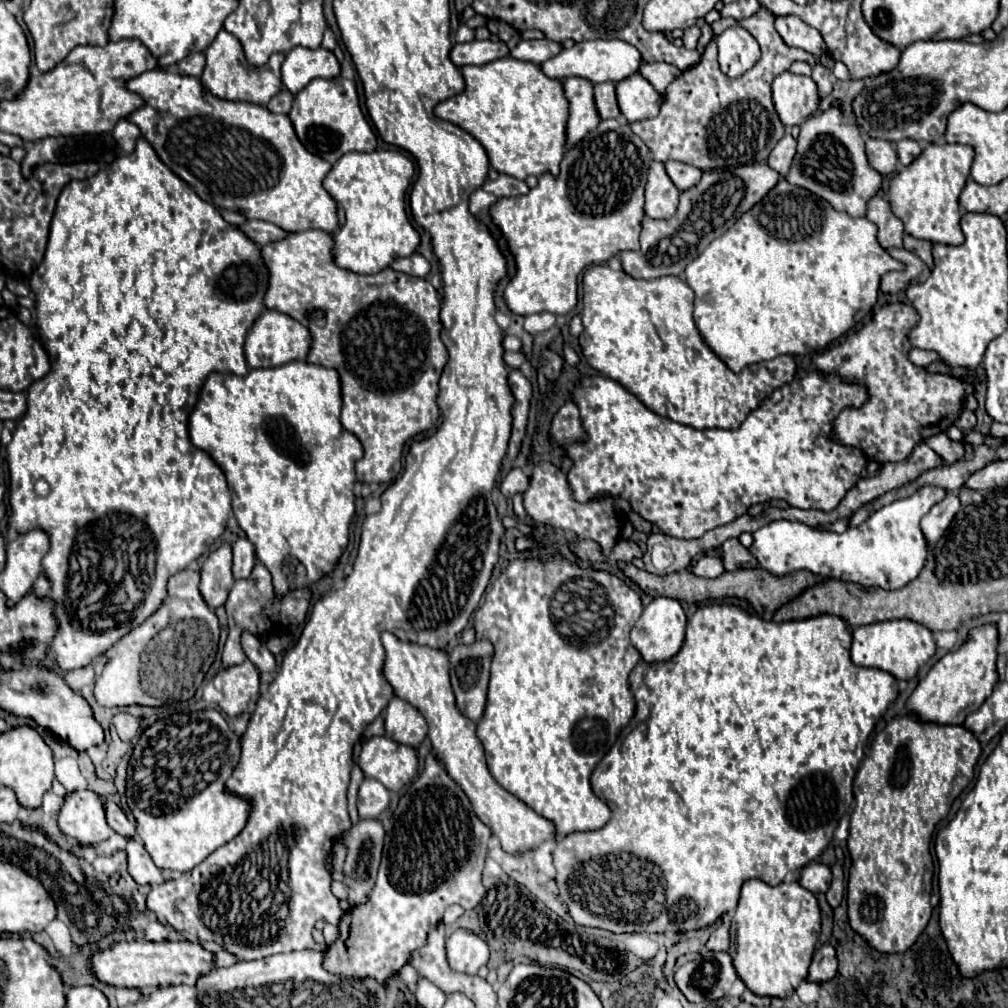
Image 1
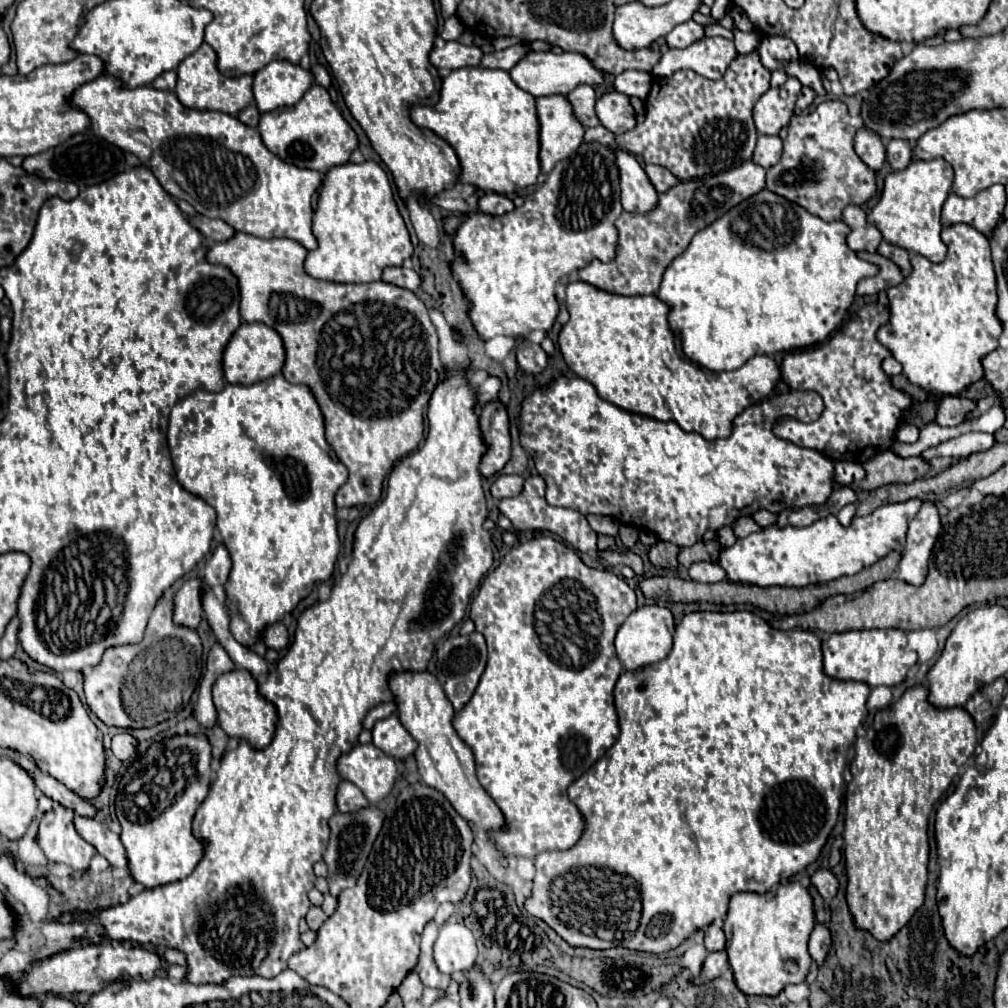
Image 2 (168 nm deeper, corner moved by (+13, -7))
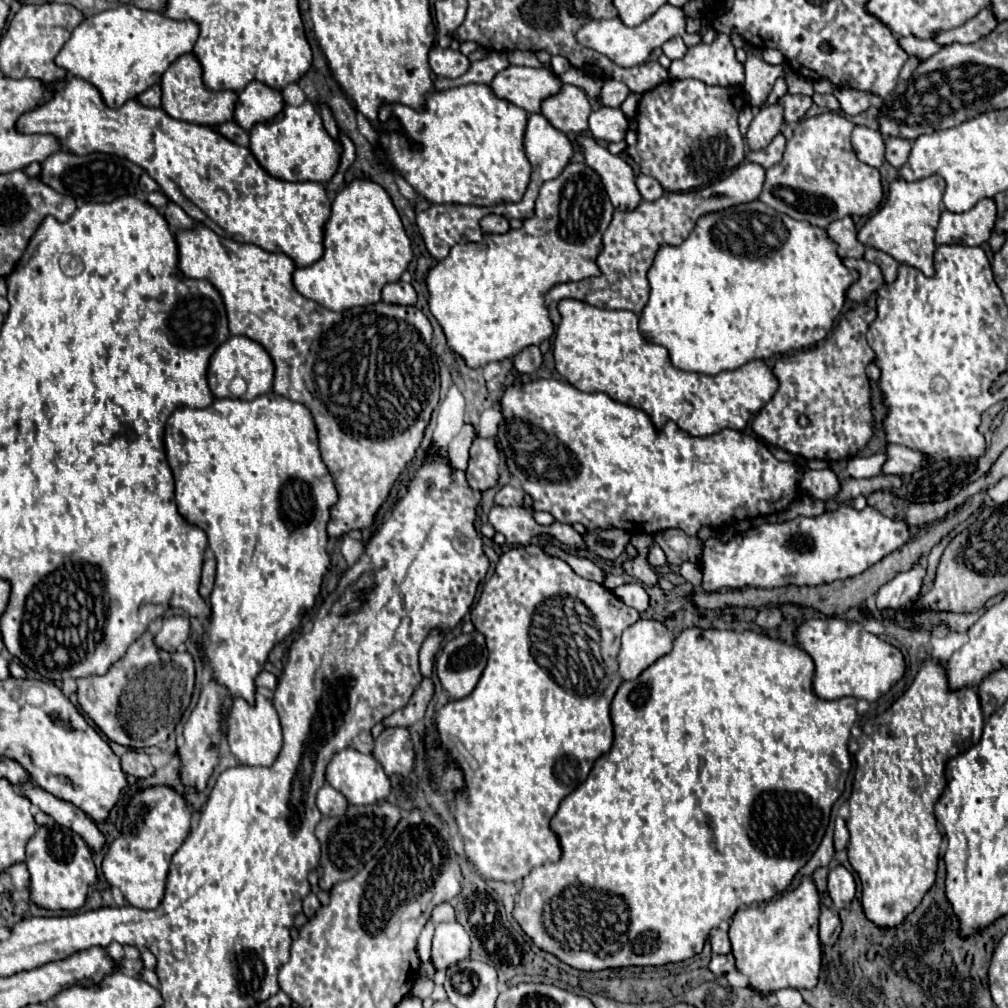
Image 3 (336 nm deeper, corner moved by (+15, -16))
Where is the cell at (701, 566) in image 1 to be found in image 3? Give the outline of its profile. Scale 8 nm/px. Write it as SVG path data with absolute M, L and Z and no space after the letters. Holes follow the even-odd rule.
M684 562L684 564L680 566L680 574L682 574L682 578L684 578L686 582L690 582L692 586L700 586L700 582L702 582L702 576L700 576L700 568L698 568L698 564Z

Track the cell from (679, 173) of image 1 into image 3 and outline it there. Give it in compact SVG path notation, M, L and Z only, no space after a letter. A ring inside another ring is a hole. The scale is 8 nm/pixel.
M640 174L636 178L636 186L638 186L642 200L658 200L664 194L664 188L660 186L660 182L656 178L650 178L644 174Z

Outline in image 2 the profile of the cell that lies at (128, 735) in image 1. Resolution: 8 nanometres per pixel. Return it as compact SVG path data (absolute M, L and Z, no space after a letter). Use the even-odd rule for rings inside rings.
M118 733L112 737L112 753L122 761L132 759L136 755L136 745L138 741L130 733Z

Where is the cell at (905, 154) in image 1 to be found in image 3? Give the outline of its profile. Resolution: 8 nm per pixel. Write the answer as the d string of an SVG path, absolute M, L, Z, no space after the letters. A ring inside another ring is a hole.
M888 138L886 140L886 160L898 170L910 156L912 142L904 138Z

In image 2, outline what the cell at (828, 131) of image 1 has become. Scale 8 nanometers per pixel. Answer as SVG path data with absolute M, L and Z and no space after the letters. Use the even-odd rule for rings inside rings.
M838 99L820 103L808 115L794 115L788 125L788 137L784 139L782 159L766 173L766 187L770 191L806 207L812 215L818 215L822 221L840 221L846 205L862 205L876 193L876 175L856 155L852 145L856 129L846 123L846 117L848 109Z

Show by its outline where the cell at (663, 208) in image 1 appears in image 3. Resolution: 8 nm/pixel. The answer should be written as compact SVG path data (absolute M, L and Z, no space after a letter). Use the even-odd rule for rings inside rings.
M578 136L578 146L584 154L584 162L600 176L614 208L636 208L642 196L634 182L634 172L630 164L608 152L608 148L600 146L592 136Z

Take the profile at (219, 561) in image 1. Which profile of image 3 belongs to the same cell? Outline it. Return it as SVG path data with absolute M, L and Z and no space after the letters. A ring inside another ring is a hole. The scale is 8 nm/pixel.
M172 616L172 618L164 620L162 630L154 636L154 644L160 650L174 652L174 650L180 650L184 646L188 634L190 634L188 618L186 616Z

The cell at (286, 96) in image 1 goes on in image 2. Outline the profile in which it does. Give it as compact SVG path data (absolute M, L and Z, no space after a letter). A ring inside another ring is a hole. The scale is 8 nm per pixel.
M250 105L250 107L246 107L244 111L240 111L240 113L238 113L238 119L240 119L242 123L246 123L248 127L258 127L260 111L258 111L258 107L256 107L256 105Z

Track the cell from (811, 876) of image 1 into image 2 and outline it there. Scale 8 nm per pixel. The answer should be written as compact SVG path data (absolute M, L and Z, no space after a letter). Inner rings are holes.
M818 869L812 877L810 877L810 885L816 887L816 891L826 899L830 901L836 891L838 891L838 879L832 875L830 869Z

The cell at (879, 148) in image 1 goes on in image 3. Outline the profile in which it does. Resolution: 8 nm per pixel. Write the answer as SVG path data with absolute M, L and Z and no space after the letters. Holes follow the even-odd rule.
M854 126L852 146L854 146L856 156L862 162L866 162L874 168L882 166L882 162L884 162L884 140L882 140L882 134L878 130L872 130L866 126Z

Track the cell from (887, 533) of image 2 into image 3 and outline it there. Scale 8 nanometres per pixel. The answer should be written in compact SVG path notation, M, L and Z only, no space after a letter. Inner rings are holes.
M842 504L838 506L836 510L826 510L824 514L820 516L796 516L794 520L788 520L788 522L780 522L780 524L762 524L762 526L756 526L756 528L750 528L746 532L740 532L736 536L732 536L728 542L722 542L718 538L708 538L704 542L704 548L702 548L702 556L700 556L700 568L702 568L702 588L706 592L716 592L716 590L722 590L722 588L744 588L744 586L756 586L756 588L780 588L784 584L826 584L826 582L832 582L832 580L842 580L842 578L848 578L848 576L856 576L856 574L862 574L866 568L870 568L872 564L876 564L878 560L882 560L884 556L888 556L890 552L894 552L896 548L904 546L908 542L908 524L904 524L904 520L892 520L892 518L886 518L882 516L876 508L872 506L866 506L864 510L856 510L854 506L850 504Z

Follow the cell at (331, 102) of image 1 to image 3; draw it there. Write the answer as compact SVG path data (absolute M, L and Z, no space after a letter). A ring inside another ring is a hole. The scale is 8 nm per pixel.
M306 100L302 106L284 106L282 112L268 122L254 124L250 130L250 152L272 178L328 184L338 170L342 146L328 136L318 110Z

